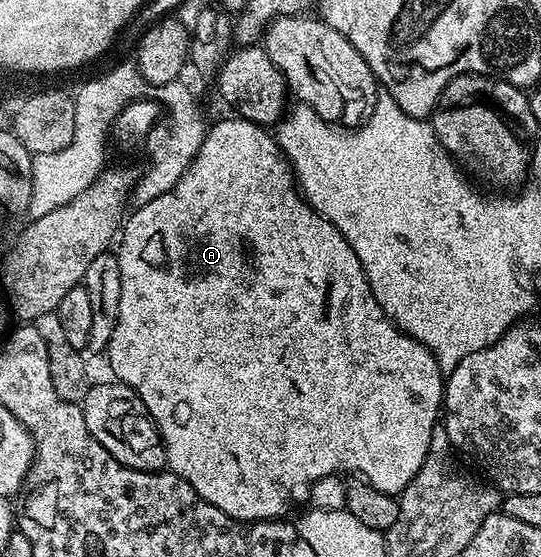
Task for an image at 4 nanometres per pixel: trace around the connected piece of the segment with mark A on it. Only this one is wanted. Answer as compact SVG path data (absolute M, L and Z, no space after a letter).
M240 116L232 117L225 118L222 122L215 123L214 126L212 123L206 129L205 139L199 148L199 152L193 157L192 164L185 169L181 179L173 185L172 190L163 192L163 196L159 196L147 204L137 206L134 209L134 214L132 211L124 220L123 229L119 234L119 245L115 250L119 260L119 276L121 277L119 320L115 324L115 332L111 332L111 340L109 341L107 351L109 366L113 369L112 377L116 381L123 383L123 385L132 388L139 396L139 400L143 400L143 404L147 408L147 412L153 417L153 422L157 426L159 433L161 433L161 440L165 444L165 461L168 469L183 480L187 480L187 484L191 484L191 488L195 488L195 492L200 498L207 500L212 506L222 510L229 518L234 518L240 522L267 522L284 519L288 515L285 513L296 502L308 503L309 493L317 480L323 480L323 476L331 476L332 474L360 476L379 492L394 496L400 495L401 491L407 488L407 484L411 484L415 472L419 472L419 468L423 468L423 460L431 448L433 429L439 425L439 415L443 410L443 399L445 396L445 378L442 375L439 364L435 360L433 353L422 342L407 336L385 315L383 308L377 303L375 296L371 292L371 284L367 280L365 269L359 260L359 256L355 256L355 252L351 248L351 244L347 244L343 232L339 232L339 228L335 228L335 224L327 221L323 215L317 213L305 201L295 181L295 175L292 166L289 165L289 159L282 154L276 137L266 127L258 126L256 122L249 122Z

